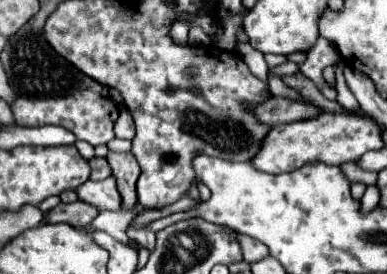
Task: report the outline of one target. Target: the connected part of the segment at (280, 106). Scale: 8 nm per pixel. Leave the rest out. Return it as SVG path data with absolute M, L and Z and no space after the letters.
M271 97L265 103L261 103L259 107L255 107L255 115L263 123L269 123L269 125L291 123L291 121L299 121L299 119L311 119L311 117L317 117L319 113L321 113L321 109L307 103L305 99L293 101L287 97Z

